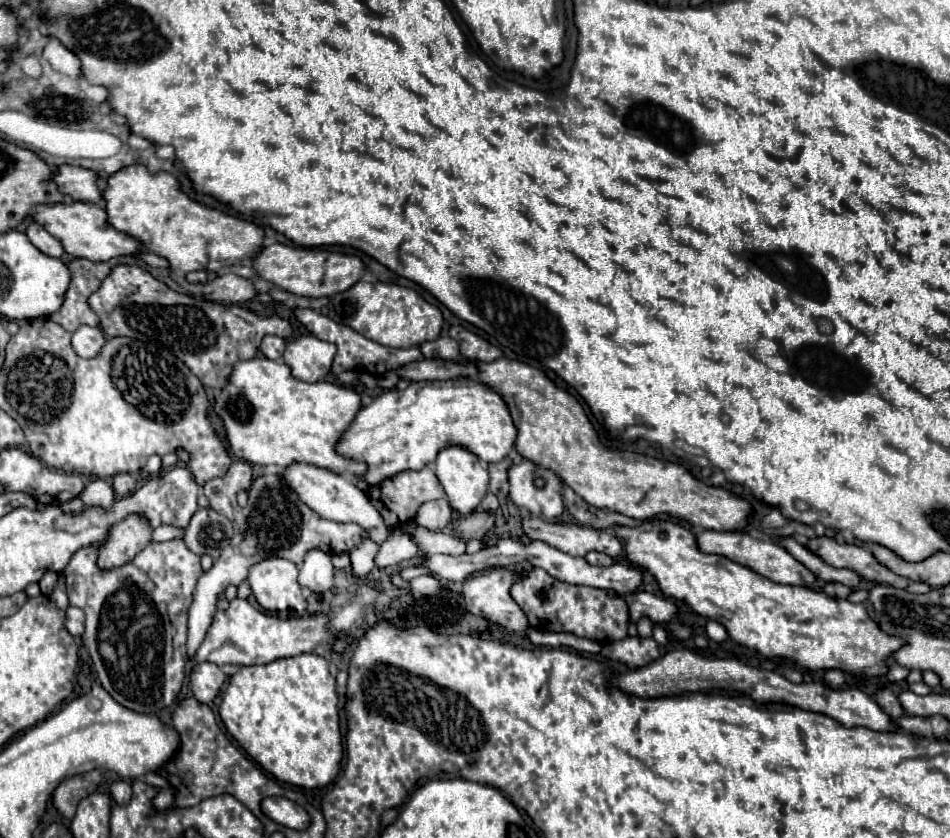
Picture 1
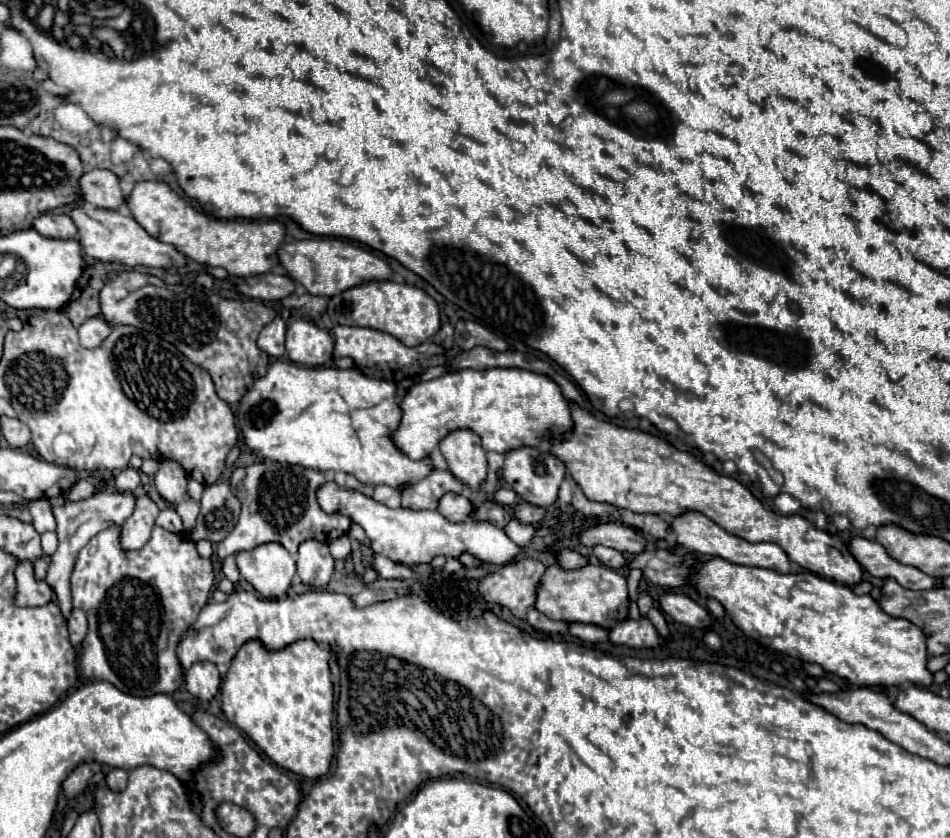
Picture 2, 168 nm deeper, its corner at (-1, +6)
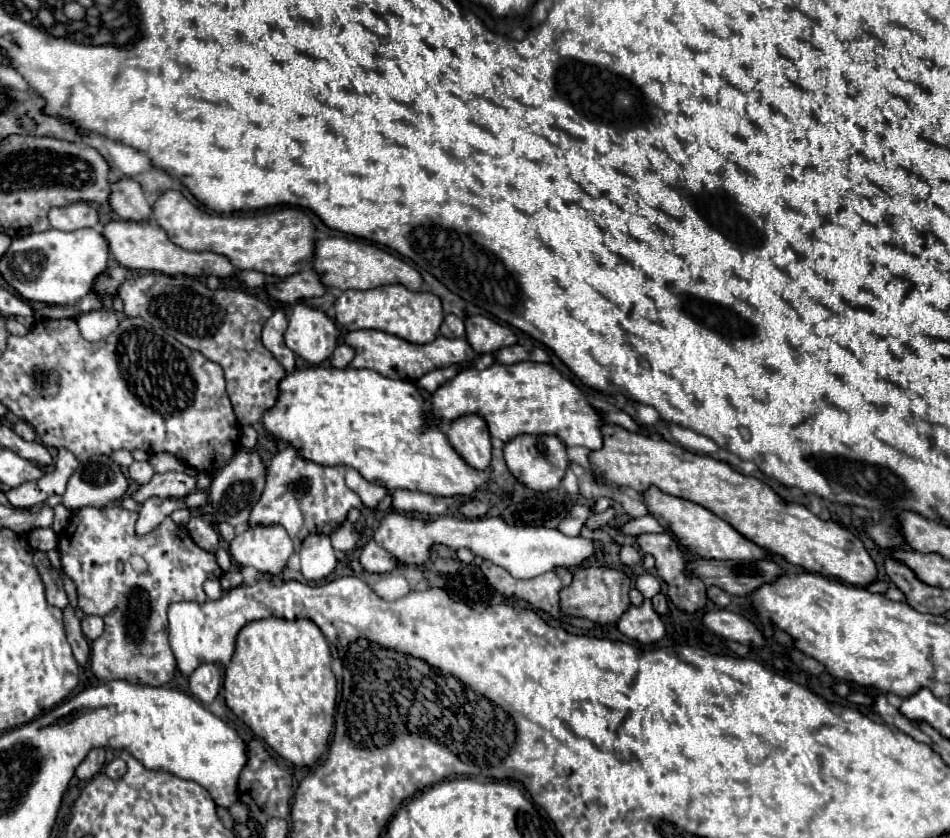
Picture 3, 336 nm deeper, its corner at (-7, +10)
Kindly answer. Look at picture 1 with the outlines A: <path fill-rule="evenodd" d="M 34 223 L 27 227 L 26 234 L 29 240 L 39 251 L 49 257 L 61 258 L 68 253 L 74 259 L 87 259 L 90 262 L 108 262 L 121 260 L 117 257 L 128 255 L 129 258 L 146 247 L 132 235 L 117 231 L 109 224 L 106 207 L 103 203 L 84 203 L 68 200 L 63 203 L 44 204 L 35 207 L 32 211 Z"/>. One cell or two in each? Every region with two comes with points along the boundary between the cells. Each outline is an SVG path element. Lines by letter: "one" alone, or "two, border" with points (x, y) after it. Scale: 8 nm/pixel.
A: two, border (35, 222), (42, 224), (58, 238), (65, 252)

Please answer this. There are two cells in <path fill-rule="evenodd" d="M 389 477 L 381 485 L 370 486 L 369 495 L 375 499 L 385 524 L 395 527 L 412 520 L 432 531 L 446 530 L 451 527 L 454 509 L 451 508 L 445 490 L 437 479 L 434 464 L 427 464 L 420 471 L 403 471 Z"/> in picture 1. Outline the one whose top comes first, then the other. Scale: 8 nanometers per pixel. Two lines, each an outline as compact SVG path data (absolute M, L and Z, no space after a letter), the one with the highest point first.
M433 463L427 464L420 471L408 470L394 476L385 479L381 485L370 486L369 489L369 495L375 499L381 516L389 527L399 526L401 523L406 523L409 520L413 521L414 515L417 513L419 507L421 507L421 504L442 499L443 496L446 496L441 482L437 479Z
M448 498L436 499L421 504L414 515L413 523L422 525L432 531L446 530L451 527L454 509L451 508Z

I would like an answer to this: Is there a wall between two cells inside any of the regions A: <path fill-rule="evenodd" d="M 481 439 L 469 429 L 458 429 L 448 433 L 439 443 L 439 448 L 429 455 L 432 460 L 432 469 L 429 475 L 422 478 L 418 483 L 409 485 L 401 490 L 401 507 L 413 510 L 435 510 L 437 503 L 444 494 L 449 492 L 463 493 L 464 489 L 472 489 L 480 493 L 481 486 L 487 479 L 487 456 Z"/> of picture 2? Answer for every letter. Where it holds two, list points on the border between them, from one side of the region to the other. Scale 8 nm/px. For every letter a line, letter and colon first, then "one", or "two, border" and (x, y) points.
A: two, border (439, 448), (447, 469), (464, 488)

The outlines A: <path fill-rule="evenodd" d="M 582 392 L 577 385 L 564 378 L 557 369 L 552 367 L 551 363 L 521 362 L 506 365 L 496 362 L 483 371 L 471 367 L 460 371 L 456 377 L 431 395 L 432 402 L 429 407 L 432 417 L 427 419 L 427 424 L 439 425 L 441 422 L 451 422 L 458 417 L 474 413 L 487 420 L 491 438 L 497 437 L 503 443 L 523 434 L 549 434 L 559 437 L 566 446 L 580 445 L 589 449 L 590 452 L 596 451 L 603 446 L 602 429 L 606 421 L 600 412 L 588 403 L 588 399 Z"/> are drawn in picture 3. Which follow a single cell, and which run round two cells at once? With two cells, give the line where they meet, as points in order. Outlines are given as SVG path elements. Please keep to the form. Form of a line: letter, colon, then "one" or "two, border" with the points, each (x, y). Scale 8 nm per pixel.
A: one

